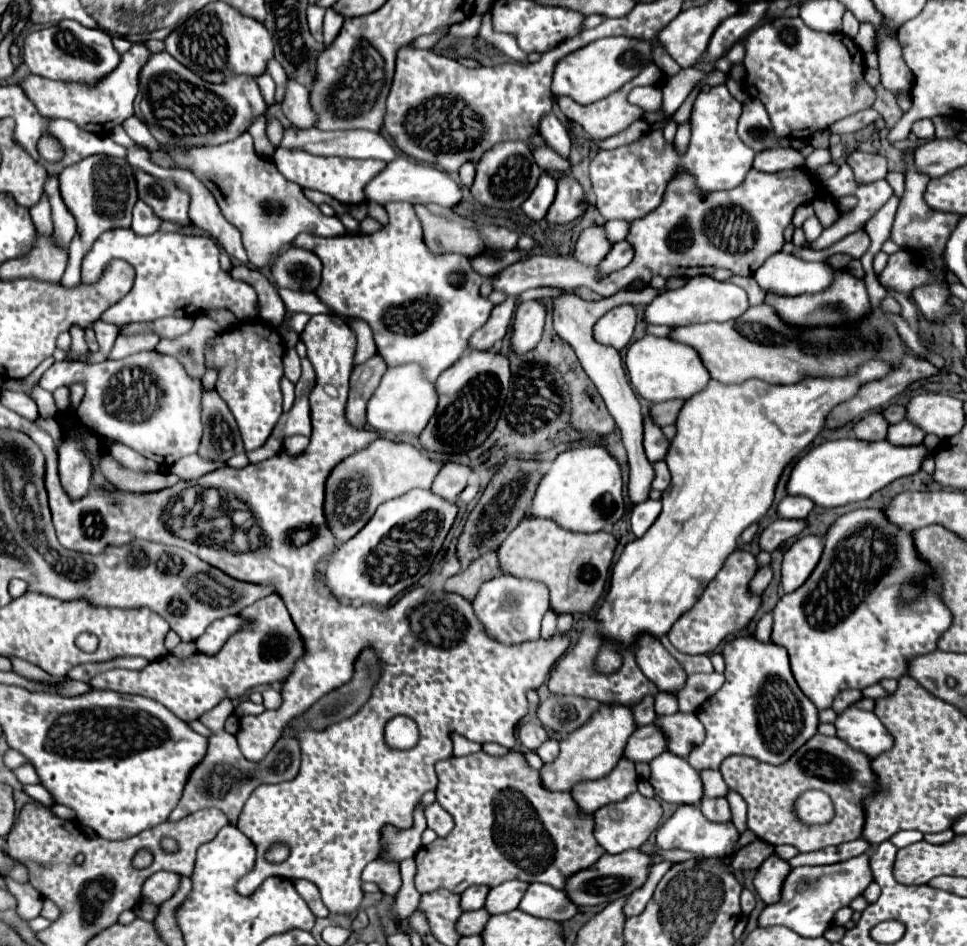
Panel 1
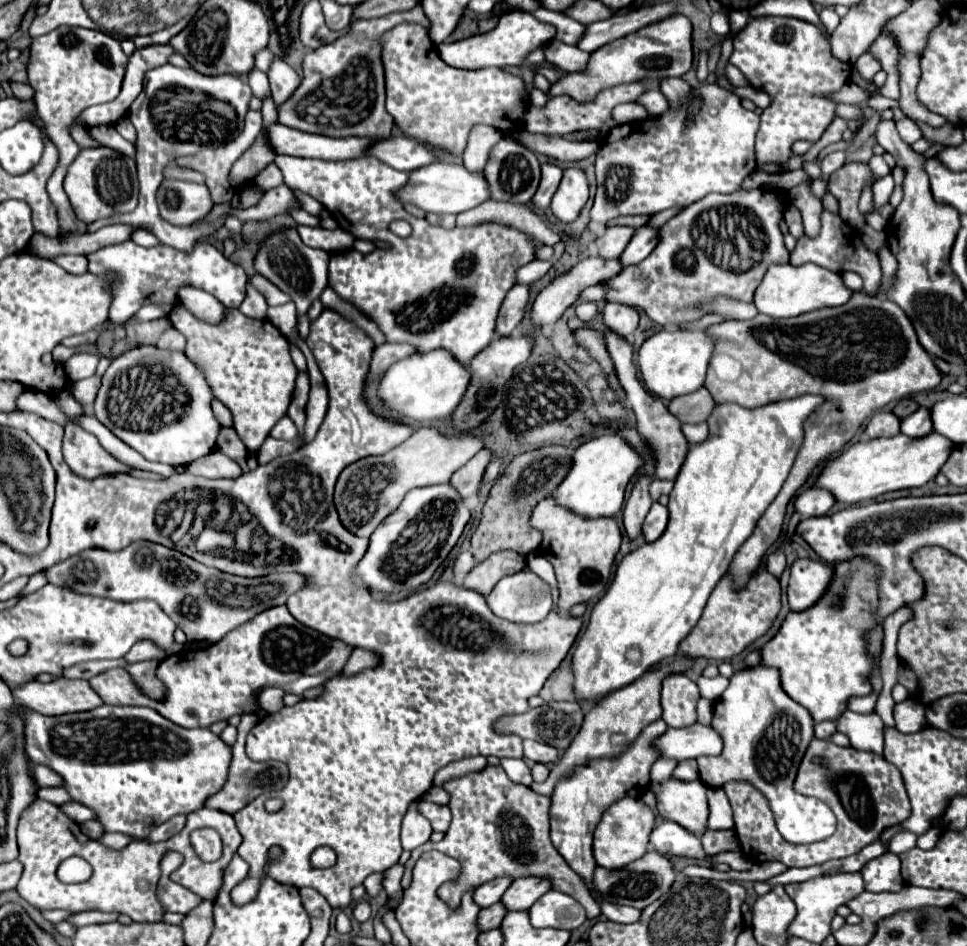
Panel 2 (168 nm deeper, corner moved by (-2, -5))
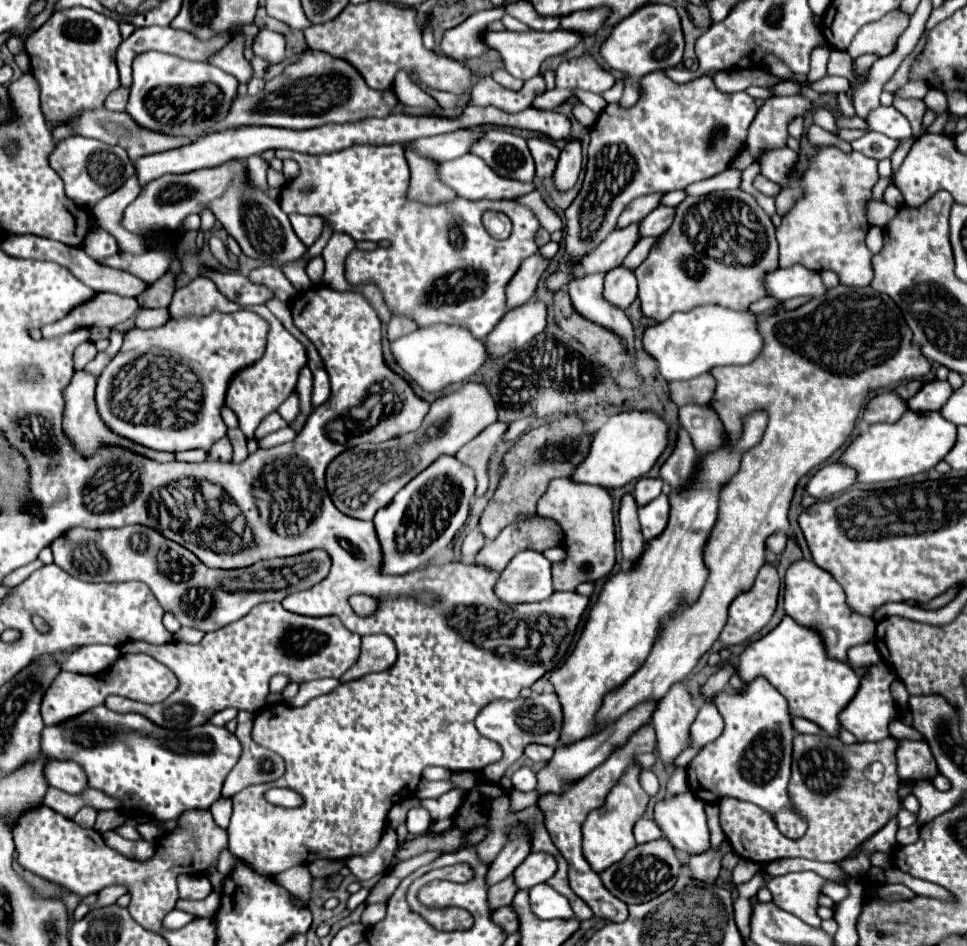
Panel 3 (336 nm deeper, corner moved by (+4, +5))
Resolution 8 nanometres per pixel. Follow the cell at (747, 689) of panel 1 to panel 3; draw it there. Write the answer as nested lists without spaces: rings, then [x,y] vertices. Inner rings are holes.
[[[759,677],[757,681],[751,681],[749,685],[745,685],[743,693],[719,693],[715,697],[715,705],[719,707],[725,719],[725,729],[719,739],[705,745],[701,753],[687,765],[685,771],[687,771],[689,791],[699,793],[697,799],[705,803],[717,803],[721,797],[733,797],[739,801],[755,803],[761,809],[773,813],[781,835],[799,839],[801,835],[805,835],[807,825],[801,817],[793,813],[791,801],[787,795],[787,783],[789,783],[789,773],[791,773],[791,743],[795,737],[795,731],[791,727],[791,715],[789,715],[785,697],[777,689],[773,689],[769,681]]]

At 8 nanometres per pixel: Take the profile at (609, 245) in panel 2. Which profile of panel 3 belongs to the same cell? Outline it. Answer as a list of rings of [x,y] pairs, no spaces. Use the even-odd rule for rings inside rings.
[[[649,193],[649,197],[637,197],[637,201],[633,201],[633,205],[629,205],[621,217],[619,217],[619,223],[617,227],[625,227],[625,225],[631,225],[631,223],[639,223],[641,219],[645,219],[653,209],[657,209],[661,205],[661,199],[663,199],[663,193]]]

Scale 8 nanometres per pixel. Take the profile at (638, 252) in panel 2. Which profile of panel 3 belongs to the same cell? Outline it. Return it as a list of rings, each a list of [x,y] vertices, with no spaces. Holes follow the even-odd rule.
[[[657,207],[653,213],[649,213],[643,221],[641,221],[641,237],[647,237],[647,235],[653,235],[653,237],[659,237],[663,235],[671,221],[675,217],[675,207]]]

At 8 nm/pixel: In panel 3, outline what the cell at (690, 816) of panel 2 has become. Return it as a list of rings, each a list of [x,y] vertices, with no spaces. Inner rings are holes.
[[[691,791],[659,801],[655,805],[655,821],[661,825],[663,835],[671,841],[671,845],[677,851],[681,851],[685,857],[693,857],[697,853],[709,851],[709,829],[707,829],[703,803]]]

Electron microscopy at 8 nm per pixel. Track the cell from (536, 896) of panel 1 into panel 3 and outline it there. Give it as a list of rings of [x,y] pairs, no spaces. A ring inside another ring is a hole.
[[[547,883],[535,885],[531,889],[531,909],[541,919],[571,919],[573,909],[561,893],[557,893]]]

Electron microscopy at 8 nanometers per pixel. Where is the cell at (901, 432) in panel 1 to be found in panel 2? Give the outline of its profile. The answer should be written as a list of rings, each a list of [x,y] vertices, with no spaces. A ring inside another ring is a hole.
[[[919,407],[915,413],[911,413],[909,417],[905,417],[901,421],[901,433],[917,439],[923,435],[931,433],[931,419],[929,419],[929,409],[927,407]]]

